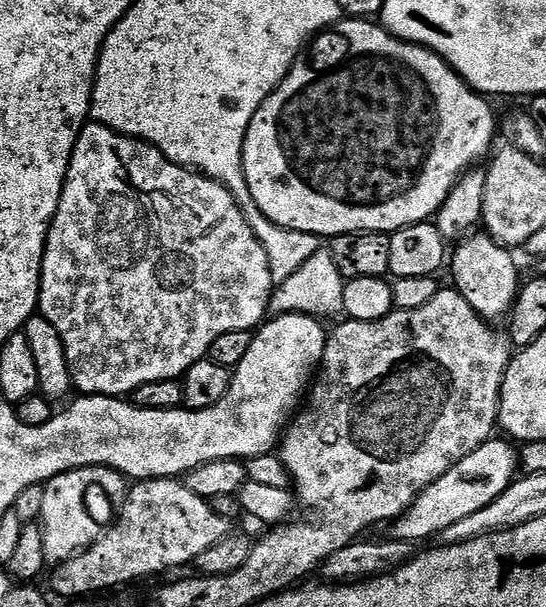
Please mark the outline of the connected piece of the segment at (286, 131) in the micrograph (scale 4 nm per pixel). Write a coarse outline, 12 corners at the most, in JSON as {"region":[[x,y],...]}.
{"region":[[352,16],[244,137],[275,226],[429,221],[496,118],[433,50]]}

